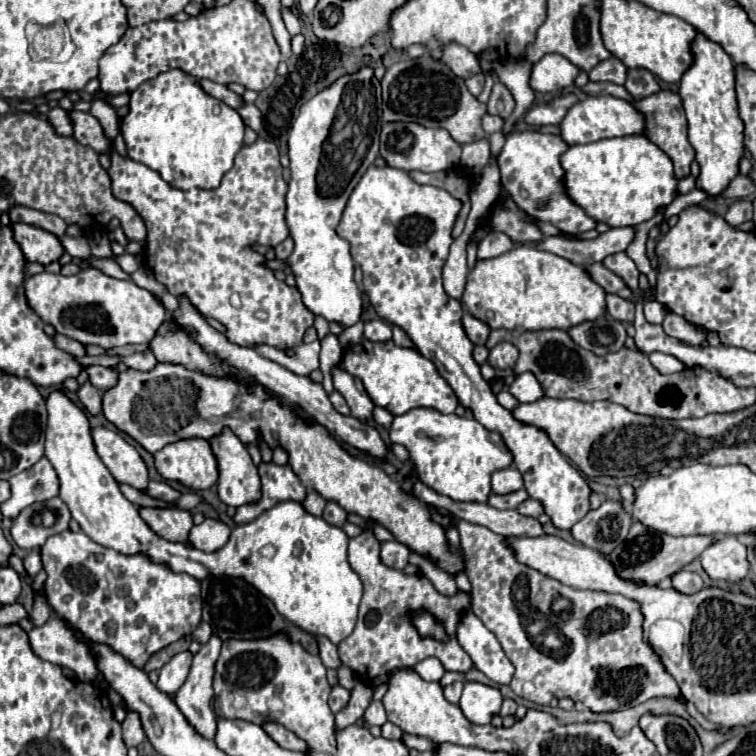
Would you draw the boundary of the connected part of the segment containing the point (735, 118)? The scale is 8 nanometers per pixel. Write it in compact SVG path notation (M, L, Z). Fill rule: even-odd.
M701 32L693 42L693 56L693 66L679 82L679 96L683 100L689 122L689 142L701 168L697 176L697 188L701 188L707 196L717 198L739 174L739 162L745 152L743 120L739 116L735 96L733 60L719 44L707 40Z

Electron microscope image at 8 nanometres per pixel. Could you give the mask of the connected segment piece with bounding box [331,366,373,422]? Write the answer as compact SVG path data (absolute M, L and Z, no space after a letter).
M335 366L331 370L331 376L333 376L333 386L337 392L343 394L343 398L347 400L349 408L351 408L351 414L355 418L361 418L363 422L369 422L371 420L371 410L373 410L373 402L371 398L367 396L365 388L363 388L363 382L357 378L357 376L351 376L349 372L345 372L343 368Z

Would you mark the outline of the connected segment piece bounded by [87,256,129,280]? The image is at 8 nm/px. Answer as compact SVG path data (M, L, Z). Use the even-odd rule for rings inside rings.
M89 256L87 260L91 262L91 266L99 268L101 272L105 272L105 274L111 276L111 278L119 278L119 280L127 280L127 278L129 278L129 274L125 274L125 272L121 270L121 266L119 266L113 258L93 258L93 256Z

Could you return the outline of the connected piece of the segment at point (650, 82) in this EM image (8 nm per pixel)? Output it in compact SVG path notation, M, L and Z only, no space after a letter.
M635 68L635 70L629 70L627 72L627 82L623 84L627 88L627 92L635 98L635 100L641 100L641 98L647 98L655 92L659 92L659 84L657 80L653 78L651 72L643 70L643 68Z

